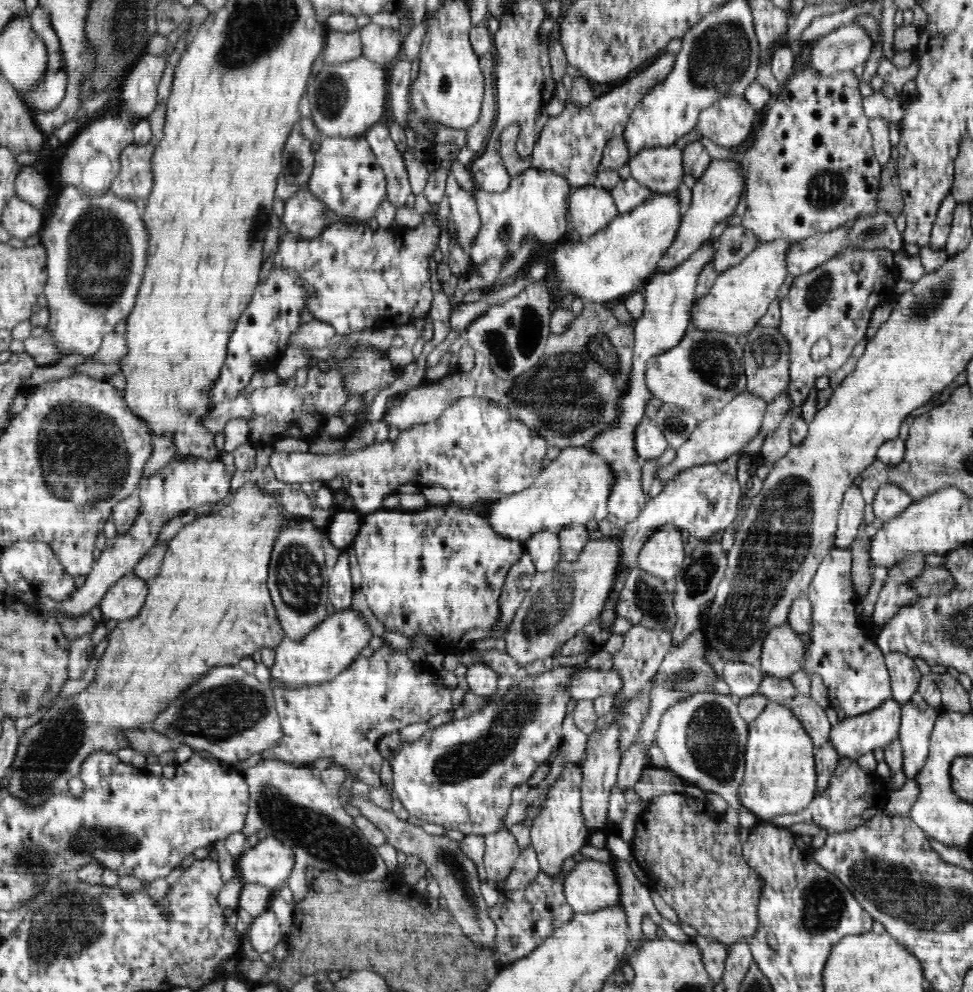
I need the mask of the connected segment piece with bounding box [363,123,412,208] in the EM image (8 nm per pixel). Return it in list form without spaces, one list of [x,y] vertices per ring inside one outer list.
[[[376,123],[363,135],[386,176],[386,198],[395,207],[403,207],[412,193],[402,153],[390,137],[388,127]]]

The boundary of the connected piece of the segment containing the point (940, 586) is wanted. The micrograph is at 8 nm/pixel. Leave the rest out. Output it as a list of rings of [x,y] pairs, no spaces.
[[[945,553],[928,554],[924,557],[924,568],[911,582],[911,588],[918,596],[943,595],[956,586],[950,572],[942,567],[945,560]]]

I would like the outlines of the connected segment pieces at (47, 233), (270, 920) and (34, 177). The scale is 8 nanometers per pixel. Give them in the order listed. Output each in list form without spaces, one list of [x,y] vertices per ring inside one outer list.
[[[60,186],[58,196],[52,201],[53,208],[50,210],[50,214],[43,221],[43,228],[40,229],[38,235],[40,235],[40,244],[46,249],[46,273],[47,280],[43,288],[43,293],[48,299],[48,309],[50,311],[49,323],[46,326],[46,330],[50,330],[51,336],[53,336],[57,346],[63,350],[75,350],[77,354],[82,356],[92,356],[98,352],[101,347],[102,339],[105,334],[114,332],[116,324],[122,319],[126,319],[130,312],[134,309],[135,301],[138,294],[138,288],[142,282],[142,274],[144,268],[146,268],[146,249],[148,248],[148,233],[146,226],[142,220],[142,213],[136,208],[134,201],[128,199],[121,199],[116,197],[113,193],[107,192],[104,196],[94,197],[90,195],[84,195],[79,188],[72,186]]]
[[[271,909],[264,911],[260,916],[253,918],[250,926],[250,934],[248,940],[250,946],[258,952],[274,951],[276,944],[282,939],[282,930],[280,929],[280,921]]]
[[[21,166],[15,181],[15,194],[44,211],[50,204],[50,187],[34,166]]]

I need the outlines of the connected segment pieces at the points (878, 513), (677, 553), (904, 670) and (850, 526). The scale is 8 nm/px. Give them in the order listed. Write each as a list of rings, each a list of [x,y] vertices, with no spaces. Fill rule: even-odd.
[[[885,484],[877,492],[871,505],[875,518],[885,523],[901,515],[912,503],[910,495],[906,494],[906,491],[898,485]]]
[[[678,527],[657,528],[643,544],[636,558],[637,566],[666,582],[677,576],[686,554],[684,547]]]
[[[900,652],[886,655],[885,662],[891,677],[891,696],[898,704],[906,704],[917,692],[922,678],[916,662]]]
[[[852,484],[844,494],[843,503],[839,510],[834,541],[836,548],[849,548],[854,542],[854,538],[858,536],[858,530],[860,530],[865,506],[861,490]]]

